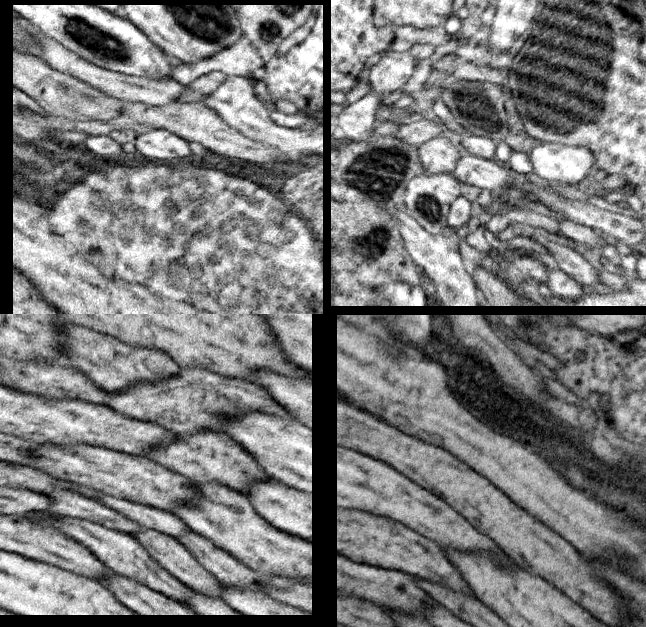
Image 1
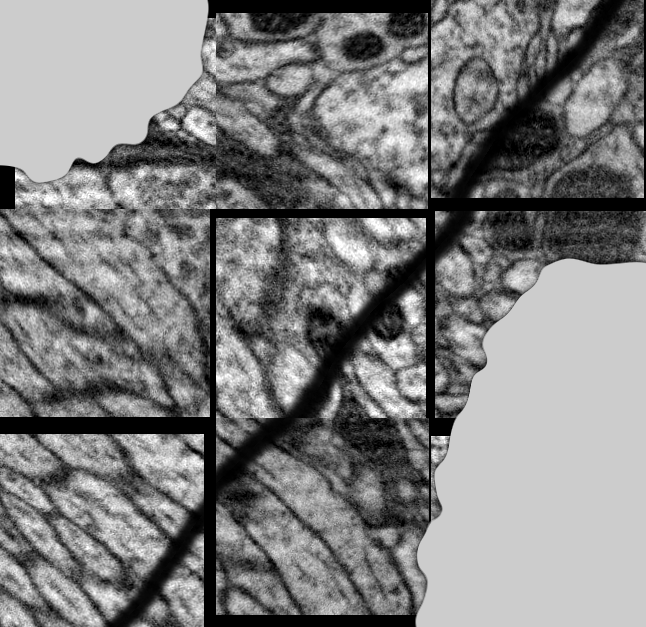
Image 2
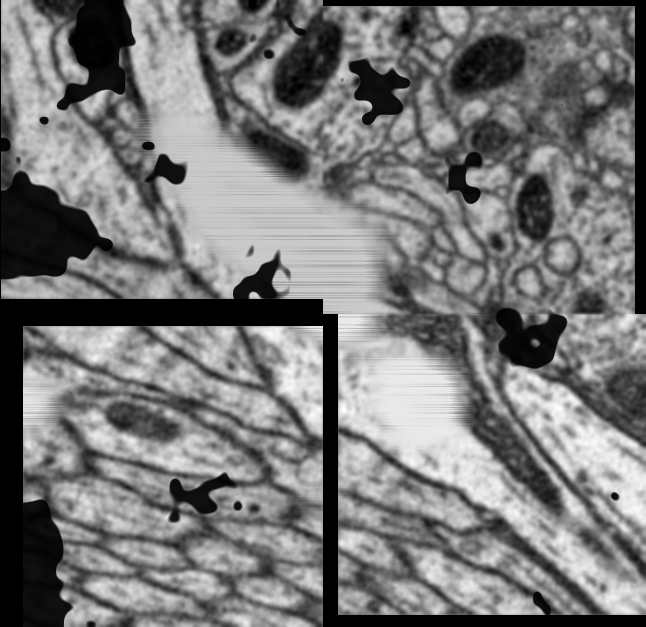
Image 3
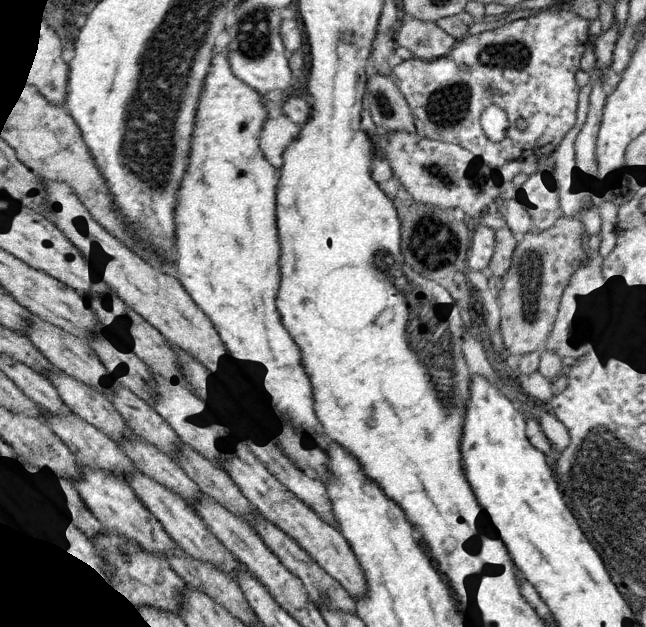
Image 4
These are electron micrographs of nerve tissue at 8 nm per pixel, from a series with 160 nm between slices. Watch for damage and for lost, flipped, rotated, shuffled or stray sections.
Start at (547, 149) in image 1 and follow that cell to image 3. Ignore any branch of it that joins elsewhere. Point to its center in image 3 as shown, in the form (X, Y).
(480, 179)

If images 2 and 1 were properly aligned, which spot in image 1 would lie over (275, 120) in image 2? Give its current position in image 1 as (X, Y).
(224, 110)

